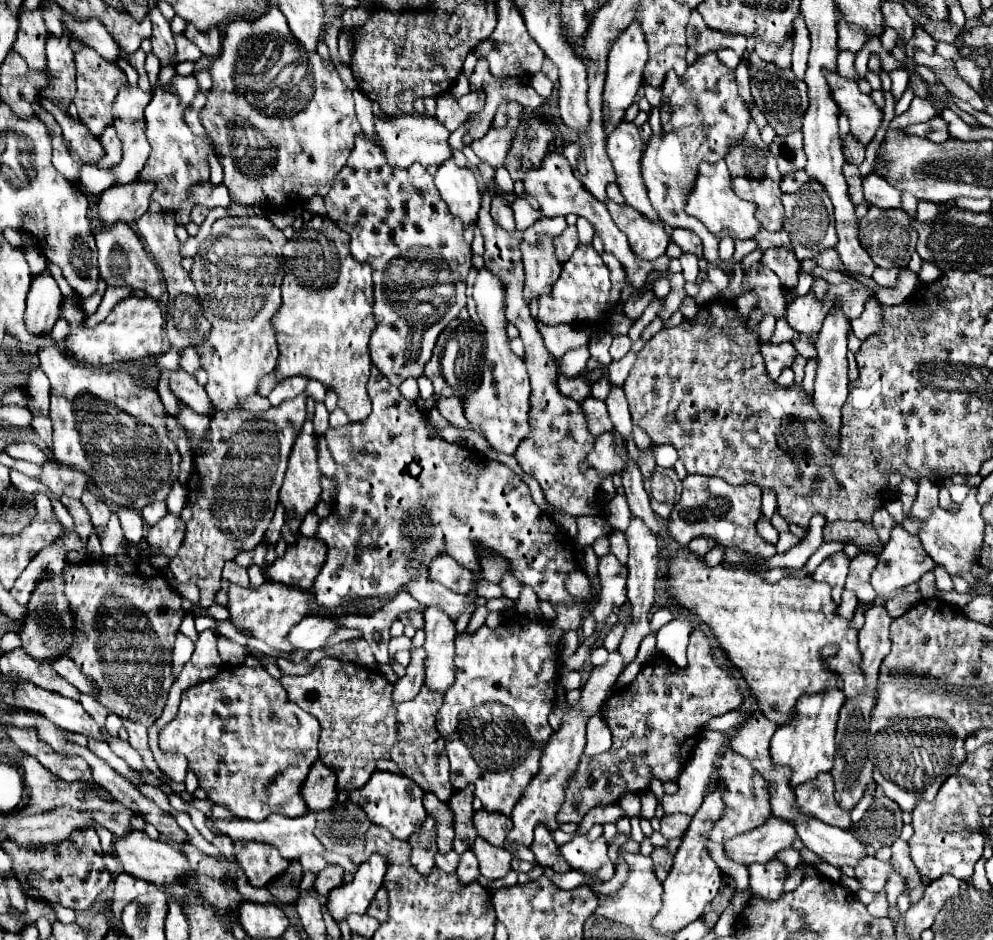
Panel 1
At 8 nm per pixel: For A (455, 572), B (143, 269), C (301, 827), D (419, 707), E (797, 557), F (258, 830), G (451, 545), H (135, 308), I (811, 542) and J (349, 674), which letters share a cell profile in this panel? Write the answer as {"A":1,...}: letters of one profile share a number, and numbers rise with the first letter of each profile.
{"A":1,"B":2,"C":3,"D":4,"E":5,"F":3,"G":6,"H":7,"I":5,"J":8}

